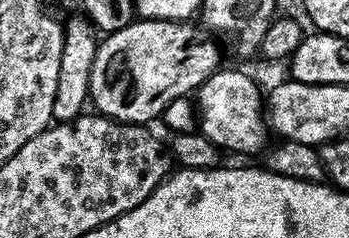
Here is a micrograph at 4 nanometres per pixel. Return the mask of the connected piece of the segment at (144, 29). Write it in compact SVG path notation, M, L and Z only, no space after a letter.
M137 18L125 28L110 31L102 37L98 41L99 46L90 72L88 99L92 107L115 122L146 125L153 119L156 121L173 100L188 97L192 92L198 91L199 86L217 71L222 62L218 46L193 23L194 21L184 19L169 21L160 18Z

